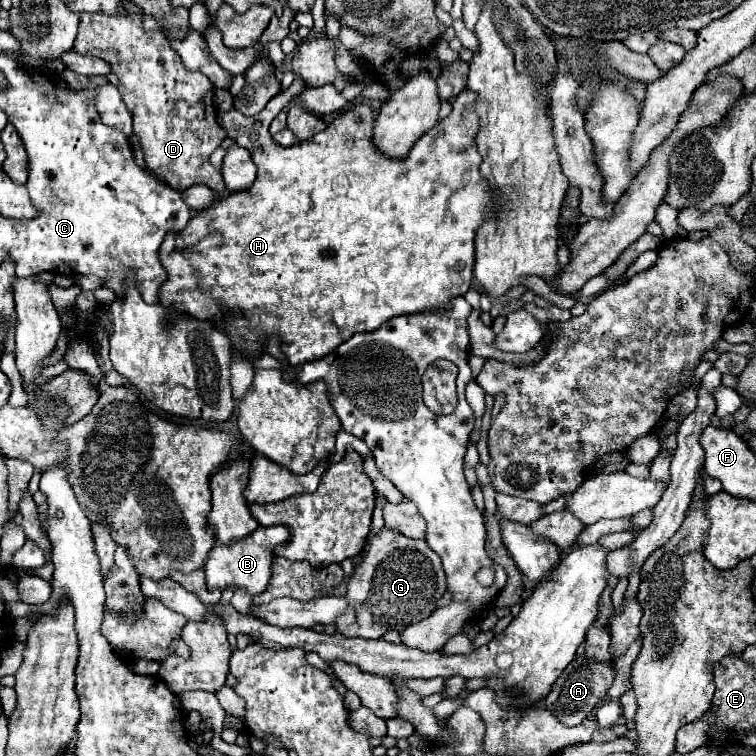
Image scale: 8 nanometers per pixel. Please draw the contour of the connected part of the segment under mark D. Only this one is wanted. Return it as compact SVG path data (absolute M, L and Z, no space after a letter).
M81 14L75 52L103 58L119 78L117 90L133 114L133 134L137 136L147 168L175 190L205 184L217 194L225 194L221 174L209 164L211 152L227 138L217 124L213 104L213 84L201 72L191 72L181 64L177 52L161 32L145 32L139 14Z

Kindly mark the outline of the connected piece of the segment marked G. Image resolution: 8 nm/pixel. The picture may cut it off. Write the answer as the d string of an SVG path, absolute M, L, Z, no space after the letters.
M387 526L367 536L367 552L345 584L345 600L349 606L337 616L333 626L347 638L367 640L379 640L389 630L403 632L409 624L421 622L435 610L437 600L447 590L441 558L427 546L427 542L411 540Z

